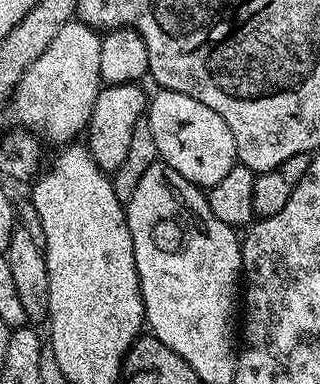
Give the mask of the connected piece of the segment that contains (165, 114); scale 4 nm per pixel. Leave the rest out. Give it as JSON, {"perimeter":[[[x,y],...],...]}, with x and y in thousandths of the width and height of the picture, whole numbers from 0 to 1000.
{"perimeter":[[[500,232],[491,245],[491,253],[478,263],[472,255],[456,273],[456,310],[469,320],[469,344],[481,349],[491,411],[544,435],[544,445],[556,445],[556,456],[569,456],[569,466],[581,466],[600,482],[619,482],[641,497],[659,492],[669,477],[681,477],[703,461],[719,435],[744,424],[731,352],[719,352],[719,331],[706,331],[694,299],[656,289],[644,268],[619,268],[619,258],[594,247],[528,232]]]}

